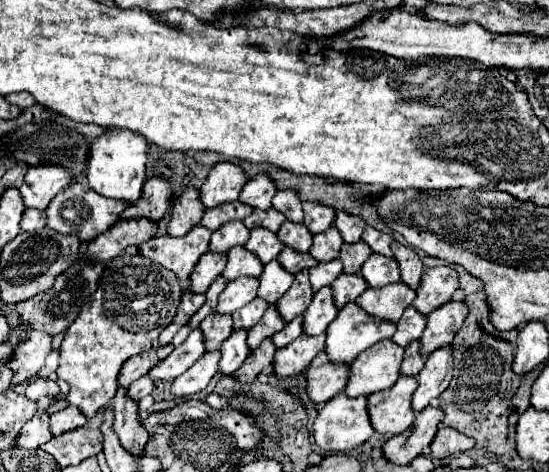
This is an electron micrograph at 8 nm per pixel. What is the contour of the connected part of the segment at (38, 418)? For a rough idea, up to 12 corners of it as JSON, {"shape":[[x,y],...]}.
{"shape":[[54,398],[37,399],[36,415],[24,425],[17,446],[36,449],[53,438],[45,409]]}

